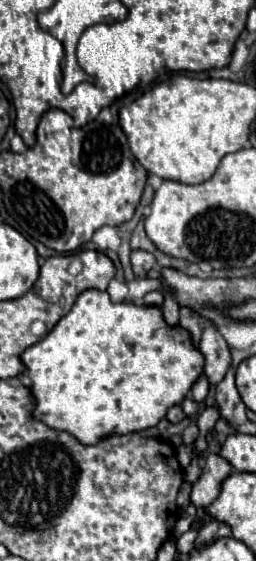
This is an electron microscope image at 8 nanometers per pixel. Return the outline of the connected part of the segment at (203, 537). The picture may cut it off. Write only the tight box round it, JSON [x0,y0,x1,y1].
[196,519,230,545]

